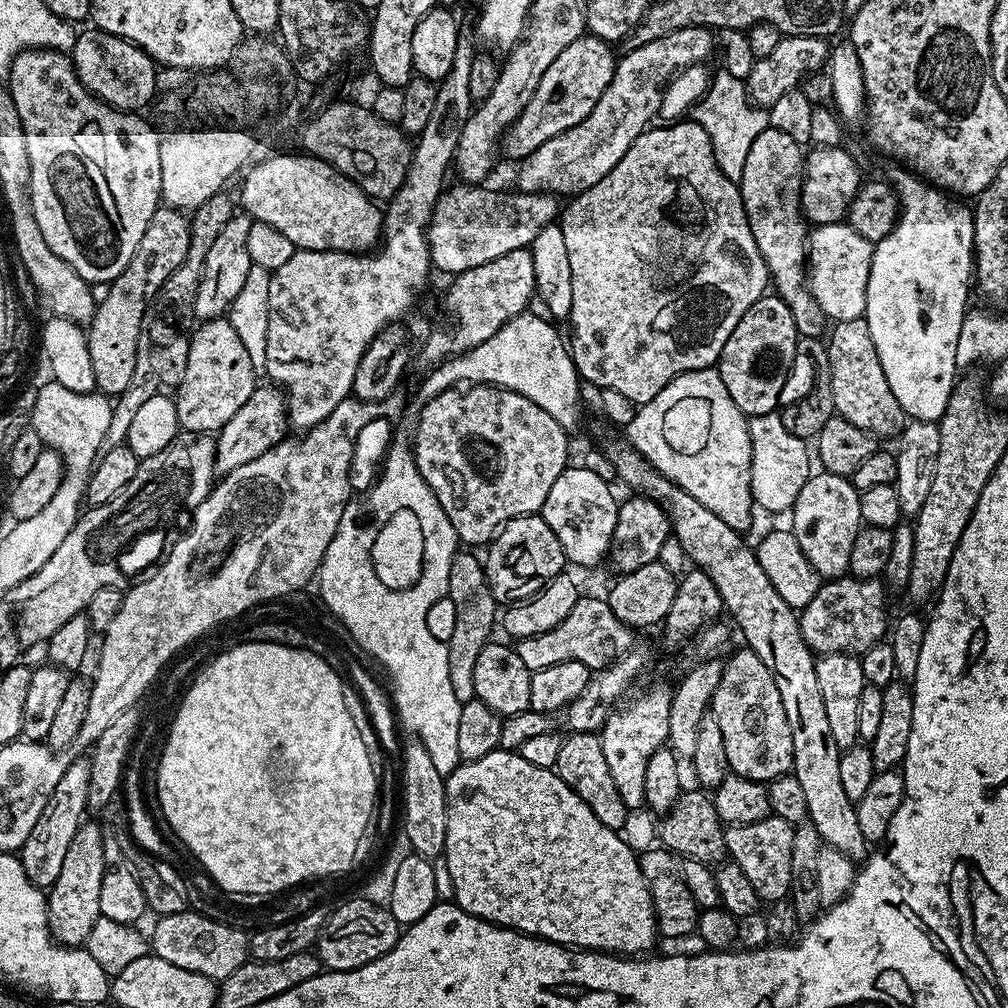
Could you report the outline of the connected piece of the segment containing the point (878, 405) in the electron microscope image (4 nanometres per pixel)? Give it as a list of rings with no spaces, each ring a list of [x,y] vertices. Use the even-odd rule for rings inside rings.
[[[859,316],[835,321],[831,328],[827,333],[826,347],[830,358],[835,415],[846,418],[846,422],[854,422],[854,426],[862,426],[862,430],[869,432],[873,438],[899,437],[906,417],[902,406],[898,406],[898,398],[894,398],[894,390],[890,390],[890,382],[886,382],[878,350],[874,350],[874,338],[870,338],[870,326],[863,316]]]

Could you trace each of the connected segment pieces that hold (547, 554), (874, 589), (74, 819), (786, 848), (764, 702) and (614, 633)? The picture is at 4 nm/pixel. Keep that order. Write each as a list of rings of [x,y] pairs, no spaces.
[[[543,515],[519,516],[508,521],[494,539],[487,545],[488,556],[483,557],[484,573],[497,602],[515,602],[532,596],[538,591],[537,585],[524,584],[527,580],[547,582],[565,571],[566,554],[562,542],[550,530]]]
[[[845,574],[821,583],[818,594],[814,594],[814,598],[810,598],[808,605],[799,609],[798,612],[800,633],[806,646],[820,656],[829,656],[835,652],[863,654],[866,650],[870,650],[870,646],[885,639],[890,628],[887,594],[889,595],[886,591],[886,585],[880,578],[858,580],[851,574]]]
[[[73,759],[68,768],[58,778],[58,786],[54,786],[54,794],[50,794],[50,802],[46,802],[46,810],[38,814],[38,822],[34,822],[34,830],[30,830],[30,838],[18,849],[22,862],[22,870],[26,870],[26,878],[34,887],[48,890],[61,873],[62,862],[65,861],[66,850],[73,841],[74,834],[79,830],[85,819],[84,806],[89,805],[90,790],[89,761]]]
[[[769,814],[758,822],[729,824],[724,829],[727,855],[741,868],[754,886],[761,901],[783,900],[791,893],[790,849],[794,842],[794,825]]]
[[[744,646],[726,660],[710,711],[718,718],[726,742],[728,767],[735,775],[771,782],[791,773],[790,722],[786,722],[786,710],[782,710],[782,694],[778,694],[778,686],[774,686],[774,678],[758,654]]]
[[[581,595],[578,602],[574,602],[574,610],[570,610],[570,614],[566,614],[566,618],[562,618],[562,622],[558,622],[558,626],[554,626],[554,630],[546,630],[546,634],[538,634],[530,638],[522,638],[515,641],[514,647],[519,658],[522,658],[523,665],[530,673],[538,670],[546,670],[546,666],[554,666],[558,662],[570,662],[577,660],[586,665],[589,670],[599,670],[613,664],[614,661],[625,656],[627,652],[633,651],[632,644],[633,629],[615,616],[610,610],[607,599],[596,596]]]

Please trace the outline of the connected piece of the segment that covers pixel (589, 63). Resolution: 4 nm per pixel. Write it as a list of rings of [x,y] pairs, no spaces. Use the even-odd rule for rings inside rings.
[[[591,34],[579,36],[574,42],[570,42],[570,46],[566,46],[566,50],[562,50],[562,54],[558,54],[558,58],[554,58],[554,62],[550,62],[546,74],[542,74],[542,78],[538,82],[538,90],[534,90],[534,98],[530,98],[530,102],[526,102],[524,112],[513,124],[508,125],[502,137],[503,155],[505,152],[513,162],[519,162],[534,150],[538,150],[538,146],[542,146],[542,142],[570,130],[570,126],[578,126],[578,122],[582,122],[582,118],[586,118],[586,114],[590,114],[590,110],[594,110],[594,102],[598,102],[598,98],[602,98],[606,86],[610,86],[610,78],[614,74],[618,59],[617,53],[612,53],[612,48],[613,45],[609,41],[599,40],[598,37]]]

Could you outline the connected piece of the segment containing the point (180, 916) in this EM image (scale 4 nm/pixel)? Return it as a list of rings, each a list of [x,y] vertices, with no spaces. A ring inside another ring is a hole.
[[[189,910],[159,917],[152,928],[152,936],[150,932],[150,948],[158,958],[166,958],[166,962],[171,962],[173,966],[194,970],[194,974],[219,982],[234,974],[238,966],[250,959],[249,933],[243,927],[204,914],[200,910]]]

